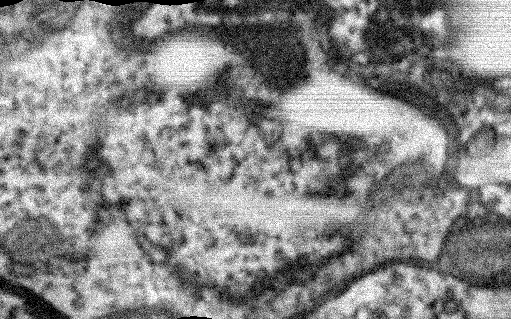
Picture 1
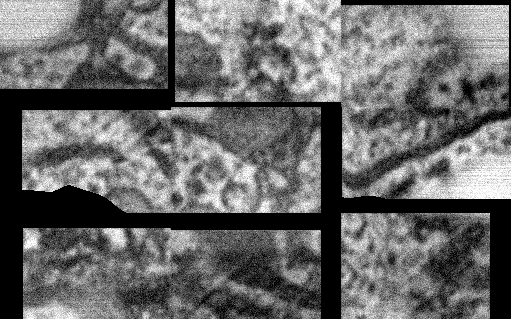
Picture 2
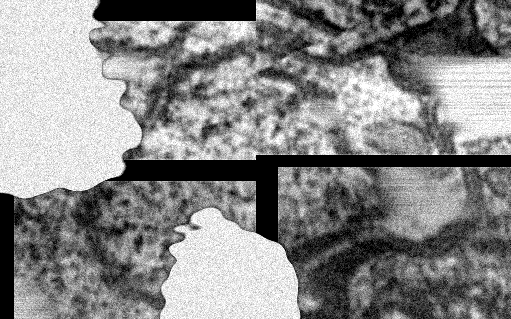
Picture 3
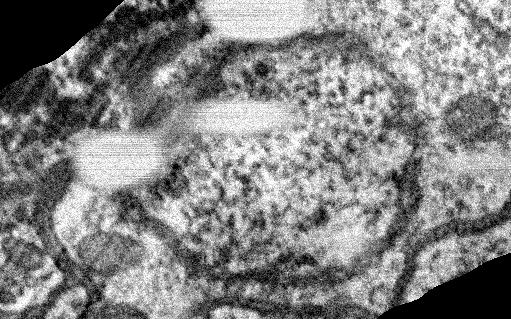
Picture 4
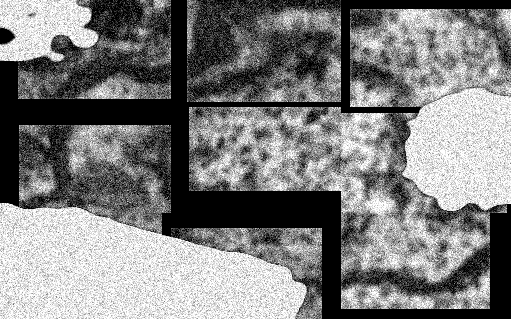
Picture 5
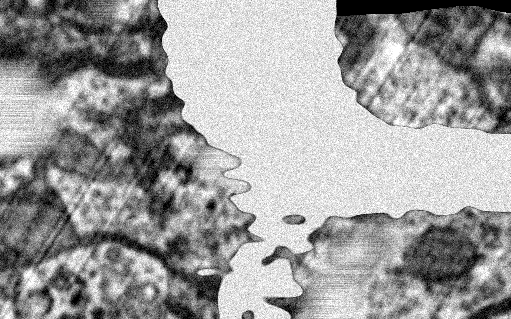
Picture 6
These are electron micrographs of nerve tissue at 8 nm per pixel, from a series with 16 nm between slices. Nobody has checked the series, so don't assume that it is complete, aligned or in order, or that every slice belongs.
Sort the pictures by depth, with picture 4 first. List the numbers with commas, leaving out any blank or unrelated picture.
4, 3, 5, 1, 6, 2

